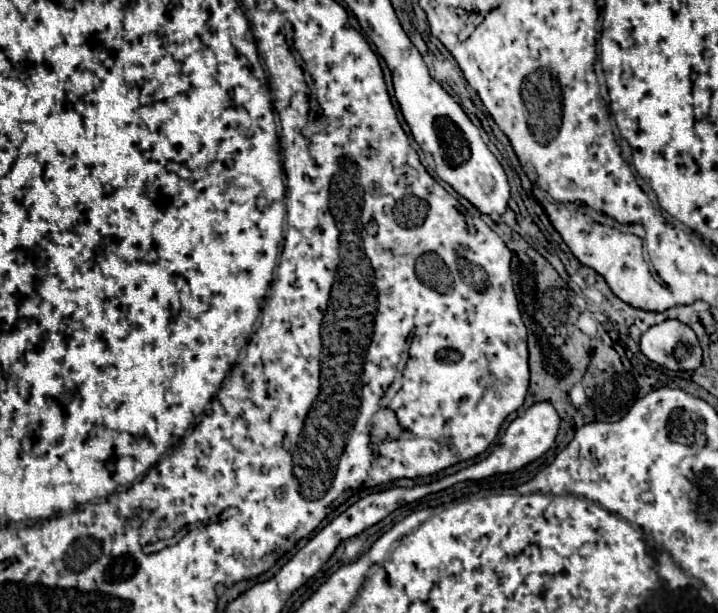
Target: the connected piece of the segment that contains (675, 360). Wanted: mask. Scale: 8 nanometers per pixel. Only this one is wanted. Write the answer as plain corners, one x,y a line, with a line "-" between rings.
676,319
650,327
640,339
640,349
652,363
672,371
694,371
702,363
696,333

